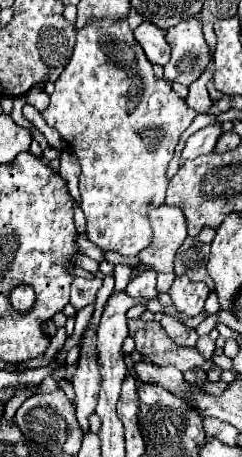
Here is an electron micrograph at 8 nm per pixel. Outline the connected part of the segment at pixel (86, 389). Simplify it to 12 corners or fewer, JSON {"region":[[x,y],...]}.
{"region":[[87,327],[73,377],[77,421],[89,431],[101,373],[97,329]]}

